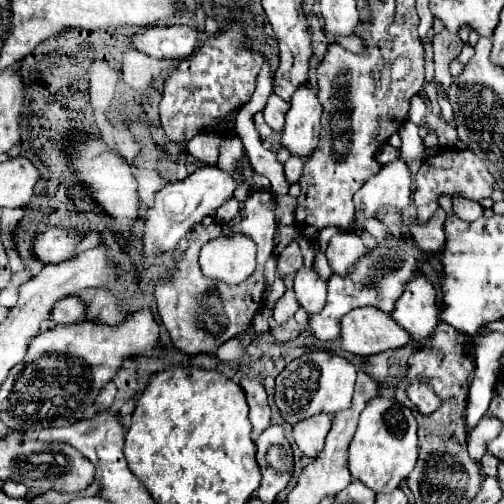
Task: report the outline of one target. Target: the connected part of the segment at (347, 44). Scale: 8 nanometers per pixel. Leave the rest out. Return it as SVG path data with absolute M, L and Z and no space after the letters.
M352 35L350 37L337 36L336 41L351 52L357 54L363 54L363 52L365 52L364 41L356 35Z

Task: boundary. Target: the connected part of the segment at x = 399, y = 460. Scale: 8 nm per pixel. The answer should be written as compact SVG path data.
M377 396L361 412L357 432L349 446L351 476L375 492L391 492L413 470L417 450L417 422L411 410L397 400Z

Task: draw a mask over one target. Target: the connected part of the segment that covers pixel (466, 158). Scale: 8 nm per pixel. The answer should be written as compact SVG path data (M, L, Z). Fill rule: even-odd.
M455 148L443 150L441 154L431 156L427 162L421 164L419 172L415 174L415 192L413 192L413 202L417 206L417 220L419 222L427 222L433 212L439 208L437 198L441 194L453 194L453 192L461 192L463 196L471 198L471 200L483 200L489 198L493 192L493 178L489 174L489 170L485 168L485 164L475 156L475 152L465 150L465 152L457 152Z

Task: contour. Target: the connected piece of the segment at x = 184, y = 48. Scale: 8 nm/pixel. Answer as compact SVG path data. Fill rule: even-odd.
M195 26L151 28L135 38L135 48L153 58L183 60L197 50L197 28Z

